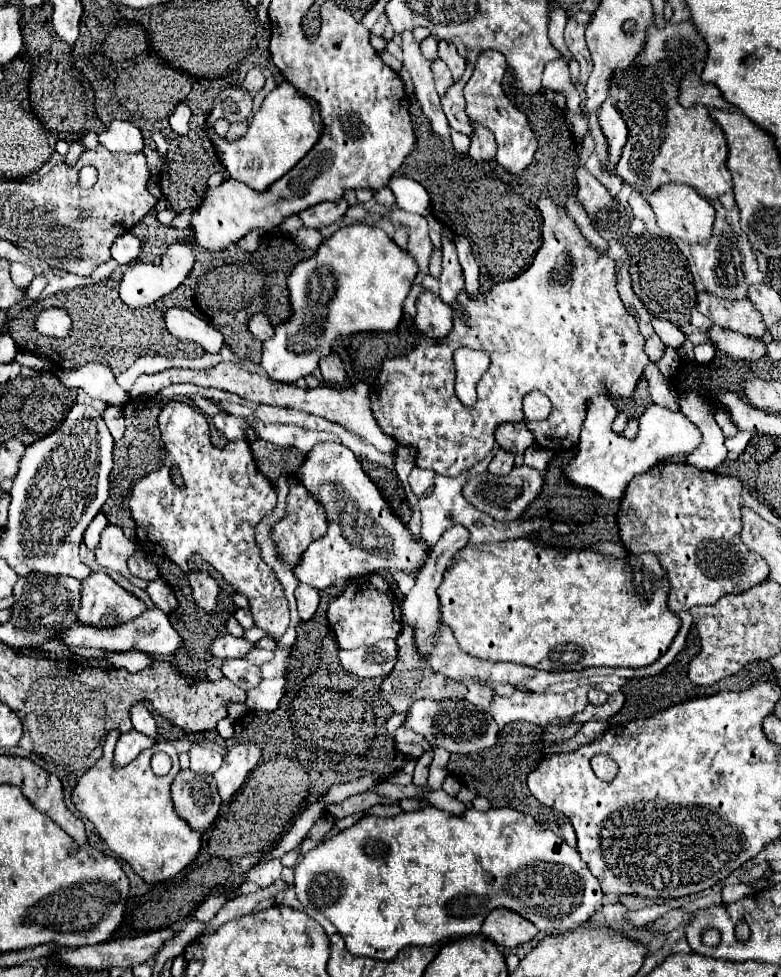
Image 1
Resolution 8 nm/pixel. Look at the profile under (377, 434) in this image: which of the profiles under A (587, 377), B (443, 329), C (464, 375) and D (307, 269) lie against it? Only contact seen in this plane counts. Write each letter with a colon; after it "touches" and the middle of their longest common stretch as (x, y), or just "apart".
A: touches (376, 420)
B: apart
C: apart
D: touches (280, 381)

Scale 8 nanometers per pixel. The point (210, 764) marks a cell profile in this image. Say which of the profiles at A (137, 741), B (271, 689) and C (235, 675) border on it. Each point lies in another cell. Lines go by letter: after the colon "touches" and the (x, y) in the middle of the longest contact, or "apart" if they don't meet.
A: apart
B: apart
C: apart

